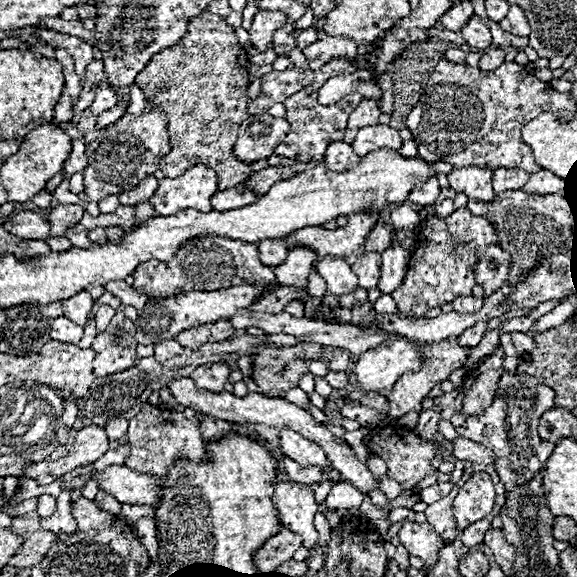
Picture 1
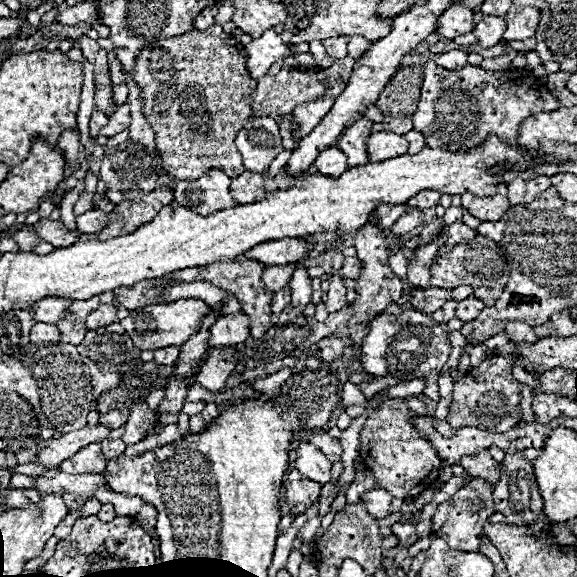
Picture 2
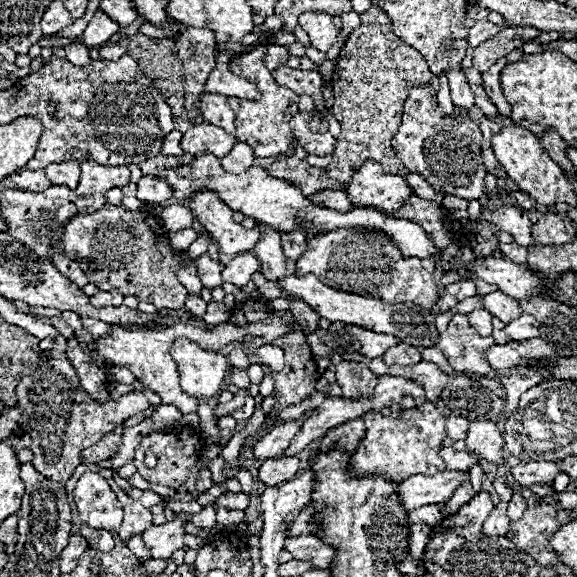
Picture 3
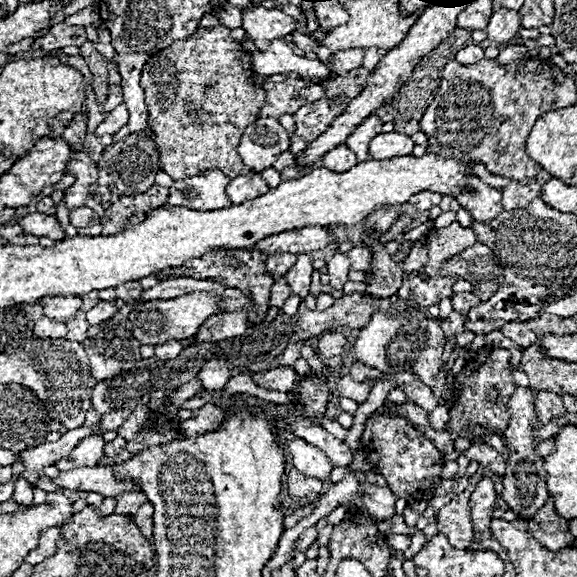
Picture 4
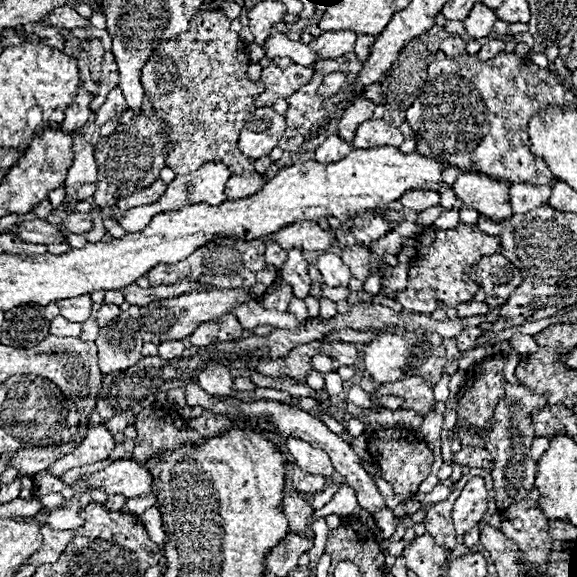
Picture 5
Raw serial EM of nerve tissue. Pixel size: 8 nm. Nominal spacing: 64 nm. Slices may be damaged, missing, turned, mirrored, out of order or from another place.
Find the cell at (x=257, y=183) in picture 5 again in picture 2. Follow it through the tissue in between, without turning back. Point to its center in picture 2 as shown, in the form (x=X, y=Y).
(x=251, y=187)

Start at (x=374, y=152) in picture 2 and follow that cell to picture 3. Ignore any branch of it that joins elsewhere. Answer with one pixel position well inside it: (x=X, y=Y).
(x=203, y=139)

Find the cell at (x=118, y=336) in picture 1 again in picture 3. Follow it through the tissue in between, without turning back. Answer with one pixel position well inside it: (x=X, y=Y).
(x=465, y=352)

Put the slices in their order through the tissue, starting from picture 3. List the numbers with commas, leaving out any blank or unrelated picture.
3, 1, 5, 4, 2

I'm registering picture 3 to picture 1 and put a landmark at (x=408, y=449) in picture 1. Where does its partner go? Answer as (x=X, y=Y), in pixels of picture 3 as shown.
(x=170, y=449)

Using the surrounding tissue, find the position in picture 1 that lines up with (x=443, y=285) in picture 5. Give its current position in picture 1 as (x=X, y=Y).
(x=440, y=283)

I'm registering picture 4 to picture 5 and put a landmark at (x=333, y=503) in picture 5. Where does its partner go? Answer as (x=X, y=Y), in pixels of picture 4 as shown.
(x=331, y=502)

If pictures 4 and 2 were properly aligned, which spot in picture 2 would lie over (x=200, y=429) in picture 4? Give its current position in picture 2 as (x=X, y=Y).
(x=202, y=432)

